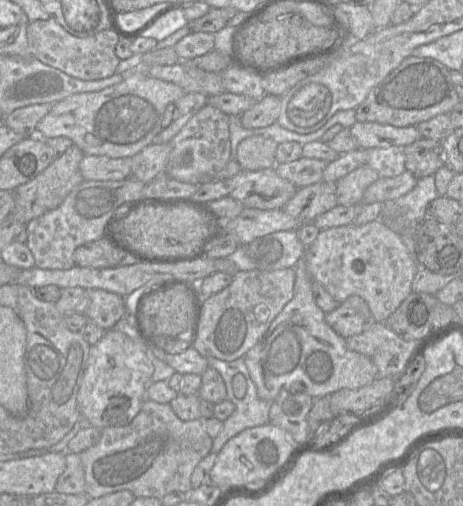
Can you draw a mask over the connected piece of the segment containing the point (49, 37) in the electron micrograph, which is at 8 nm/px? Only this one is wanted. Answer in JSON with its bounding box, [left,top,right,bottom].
[27,19,120,80]

